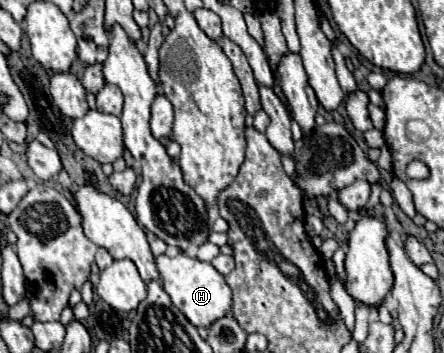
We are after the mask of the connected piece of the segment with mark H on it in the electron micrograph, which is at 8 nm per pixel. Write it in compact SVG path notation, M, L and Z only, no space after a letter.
M184 252L176 256L166 256L160 254L156 258L156 266L160 268L162 276L162 286L164 292L172 298L174 306L194 324L194 326L204 326L212 324L212 320L218 320L220 316L228 314L232 308L230 300L230 288L224 280L224 276L208 262L200 262L198 258L190 258Z

